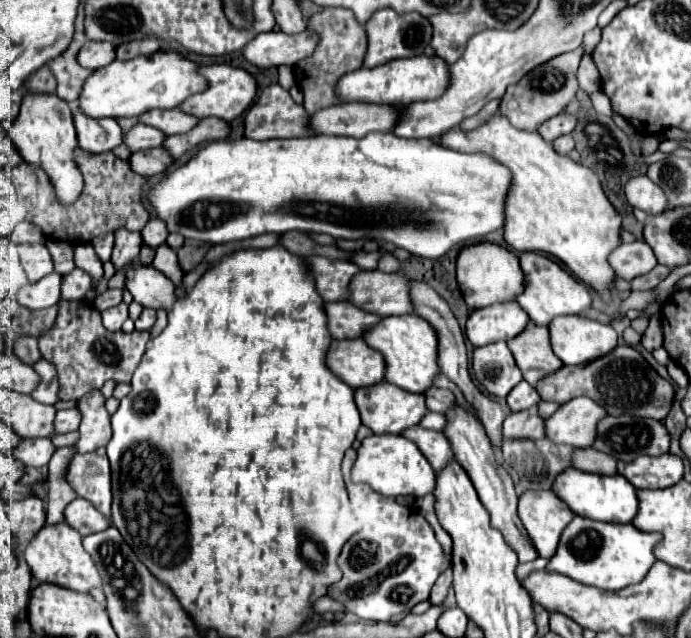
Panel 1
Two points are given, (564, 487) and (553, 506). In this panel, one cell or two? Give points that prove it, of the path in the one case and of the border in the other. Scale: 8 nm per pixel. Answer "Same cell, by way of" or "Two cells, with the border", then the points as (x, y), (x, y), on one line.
Two cells, with the border (552, 490), (563, 503), (567, 504), (567, 507), (573, 511), (574, 515)

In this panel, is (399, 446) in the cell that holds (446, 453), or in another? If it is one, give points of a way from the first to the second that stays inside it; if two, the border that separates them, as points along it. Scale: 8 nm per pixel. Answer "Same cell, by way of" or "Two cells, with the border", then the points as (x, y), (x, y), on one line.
Two cells, with the border (403, 434), (409, 441), (413, 441), (436, 472)

